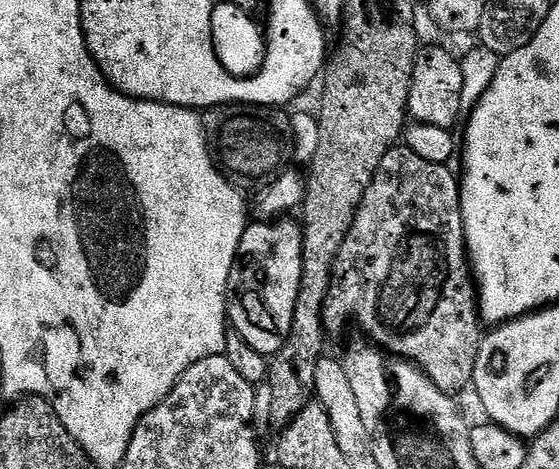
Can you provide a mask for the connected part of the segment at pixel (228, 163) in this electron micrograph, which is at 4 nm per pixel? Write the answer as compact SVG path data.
M243 104L210 106L203 111L202 121L204 141L208 144L212 165L225 178L241 187L251 182L269 183L285 169L283 166L288 161L293 161L294 132L287 109Z

